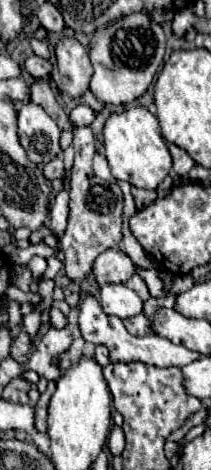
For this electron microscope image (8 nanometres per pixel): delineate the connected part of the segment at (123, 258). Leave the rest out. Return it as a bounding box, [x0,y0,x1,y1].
[93,250,135,284]

